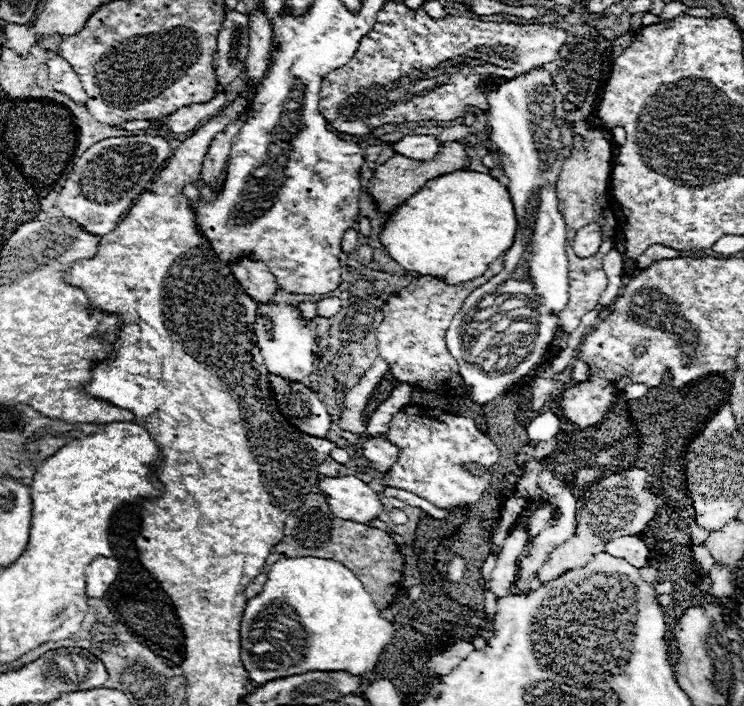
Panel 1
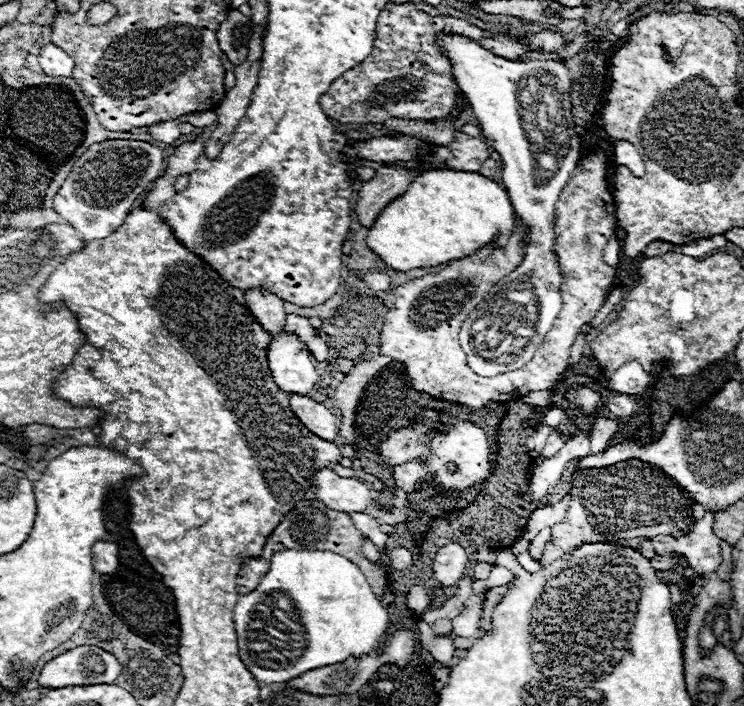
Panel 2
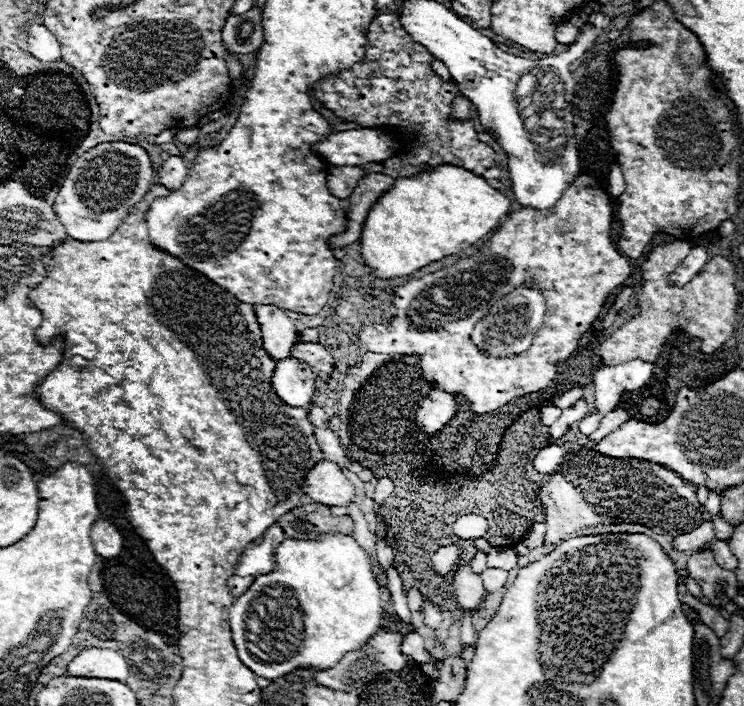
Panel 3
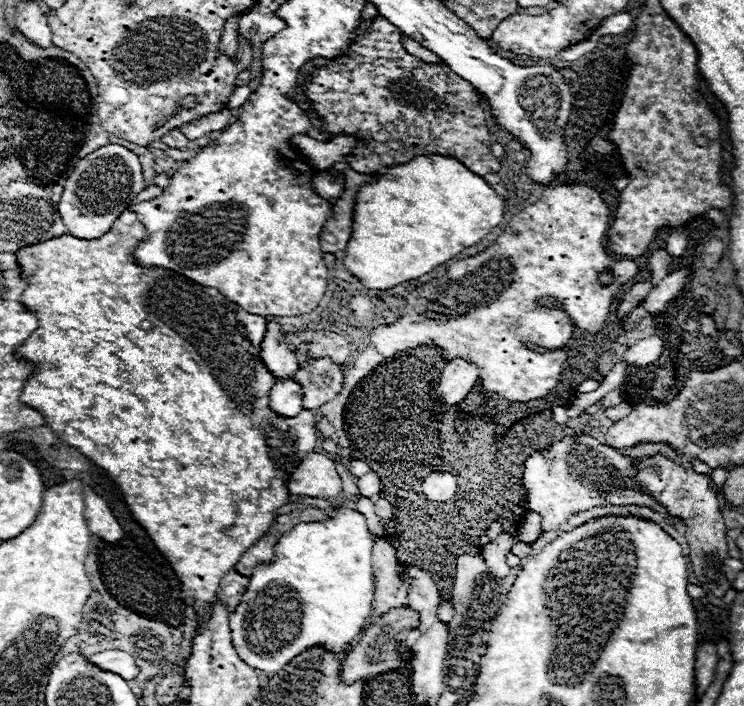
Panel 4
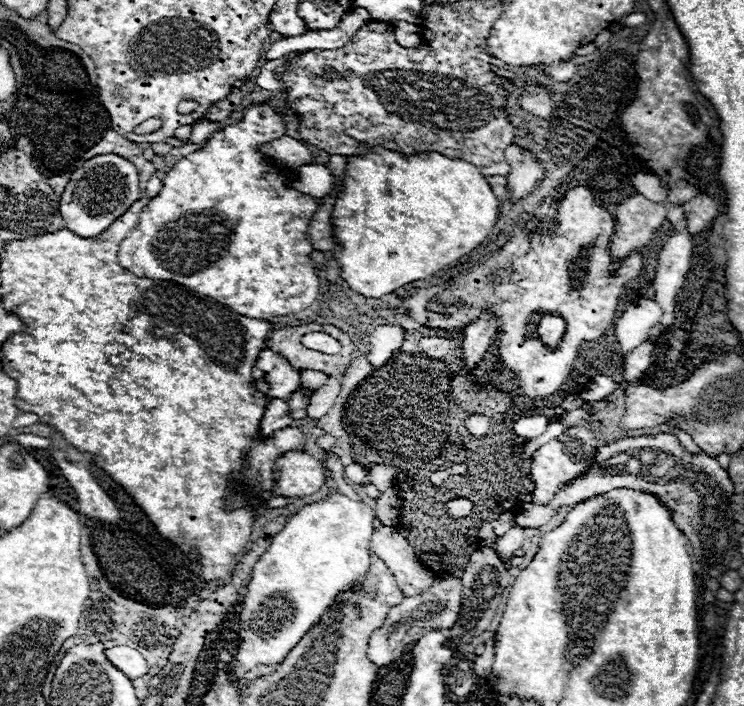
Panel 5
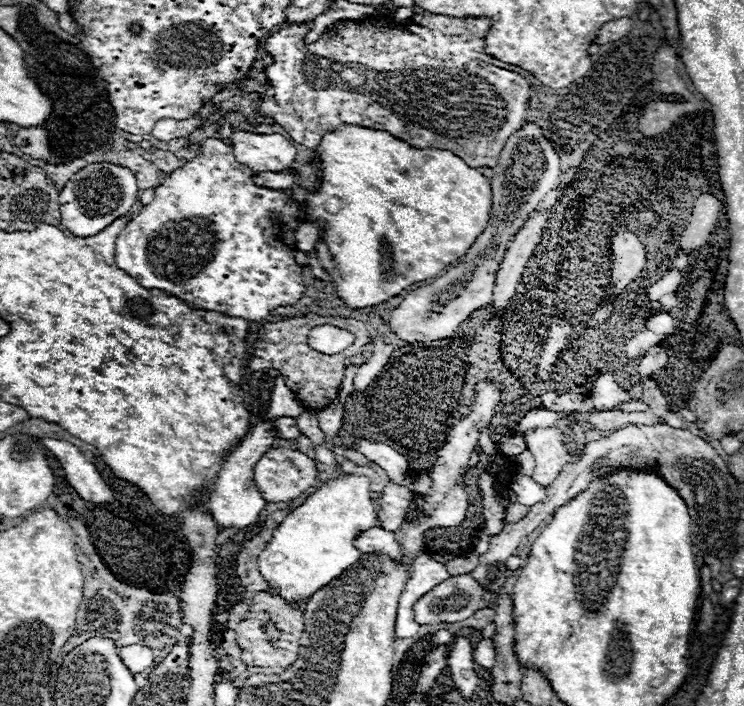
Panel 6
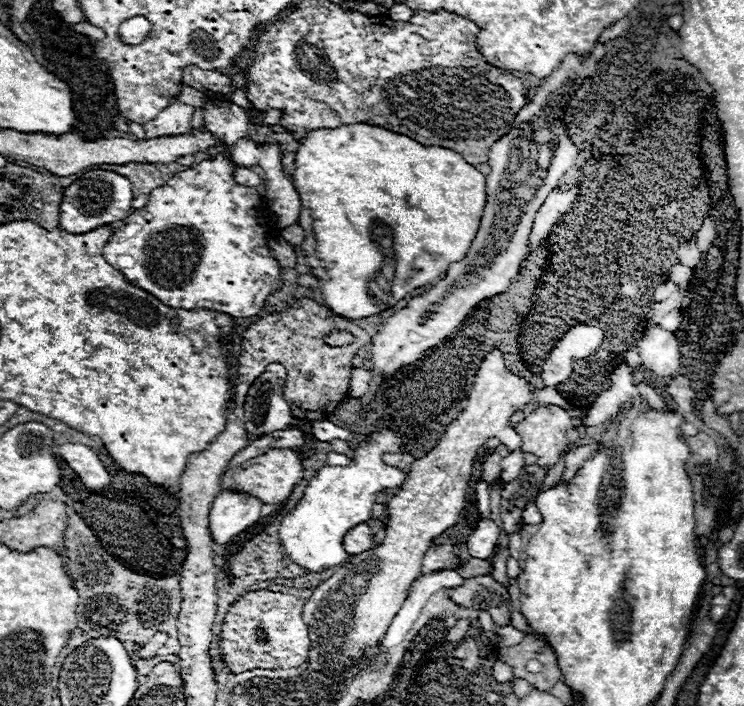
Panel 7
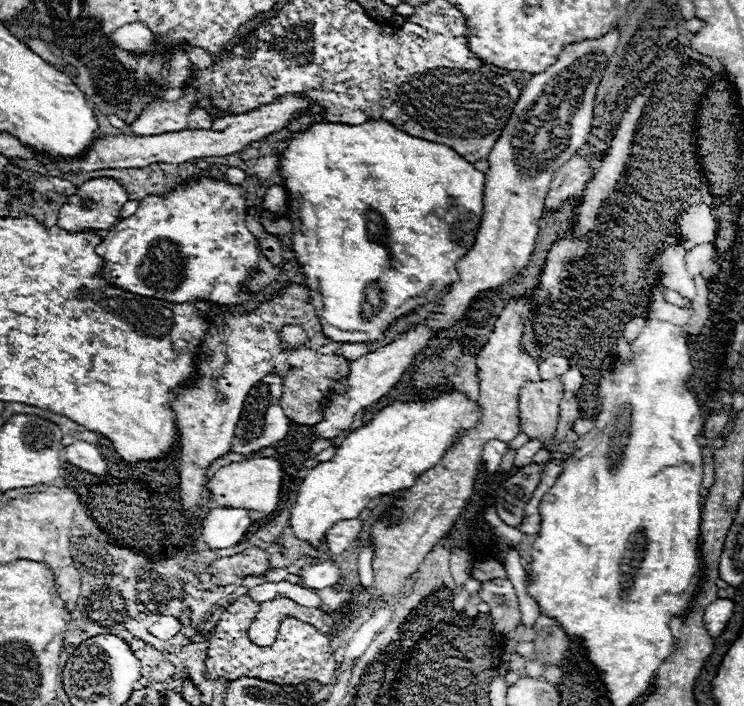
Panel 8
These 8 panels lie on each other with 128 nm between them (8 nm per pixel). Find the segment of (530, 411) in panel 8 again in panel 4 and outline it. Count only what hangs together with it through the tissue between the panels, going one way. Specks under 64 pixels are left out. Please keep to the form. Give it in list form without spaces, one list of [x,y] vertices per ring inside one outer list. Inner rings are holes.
[[[566,436],[550,448],[532,454],[526,460],[526,470],[522,478],[524,488],[528,490],[530,510],[537,512],[542,518],[542,530],[564,531],[570,514],[586,512],[594,506],[648,506],[654,512],[670,518],[672,522],[682,522],[678,516],[670,516],[670,512],[652,500],[638,484],[636,472],[632,466],[632,458],[620,452],[600,452],[600,442],[592,436]]]

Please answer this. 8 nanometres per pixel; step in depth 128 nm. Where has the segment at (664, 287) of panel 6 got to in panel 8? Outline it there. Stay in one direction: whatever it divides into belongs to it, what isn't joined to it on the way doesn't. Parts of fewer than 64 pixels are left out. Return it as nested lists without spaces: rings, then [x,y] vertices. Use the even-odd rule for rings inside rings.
[[[700,244],[700,246],[696,246],[686,256],[686,269],[690,276],[694,276],[698,272],[704,272],[706,280],[710,282],[720,272],[720,264],[718,264],[718,258],[716,258],[714,244]]]

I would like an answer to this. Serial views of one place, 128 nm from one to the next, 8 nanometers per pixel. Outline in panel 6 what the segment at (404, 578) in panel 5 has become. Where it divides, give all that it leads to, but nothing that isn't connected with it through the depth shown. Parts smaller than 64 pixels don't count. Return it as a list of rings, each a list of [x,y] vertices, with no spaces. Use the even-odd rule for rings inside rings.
[[[380,526],[370,528],[368,532],[360,534],[356,538],[356,546],[360,552],[384,552],[388,556],[392,556],[392,560],[396,560],[398,564],[402,564],[402,552],[400,552],[400,542],[396,540],[394,532],[382,530]]]

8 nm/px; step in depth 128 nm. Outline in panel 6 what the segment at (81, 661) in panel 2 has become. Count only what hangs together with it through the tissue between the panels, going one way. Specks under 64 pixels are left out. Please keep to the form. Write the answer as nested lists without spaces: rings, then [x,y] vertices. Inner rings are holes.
[[[132,644],[132,646],[122,646],[120,648],[120,660],[124,658],[124,666],[132,672],[132,674],[140,674],[148,668],[154,666],[154,656],[152,656],[152,650],[146,648],[146,646],[138,646],[138,644]]]

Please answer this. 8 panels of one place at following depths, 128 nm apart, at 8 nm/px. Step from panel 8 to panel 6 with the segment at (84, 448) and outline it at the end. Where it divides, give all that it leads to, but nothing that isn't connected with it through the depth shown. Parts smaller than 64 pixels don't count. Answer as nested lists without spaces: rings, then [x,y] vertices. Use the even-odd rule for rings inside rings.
[[[38,438],[38,442],[44,444],[60,460],[66,480],[84,502],[90,502],[96,506],[112,504],[114,500],[112,490],[104,484],[94,464],[88,462],[76,446],[72,446],[66,440],[54,440],[54,438]]]

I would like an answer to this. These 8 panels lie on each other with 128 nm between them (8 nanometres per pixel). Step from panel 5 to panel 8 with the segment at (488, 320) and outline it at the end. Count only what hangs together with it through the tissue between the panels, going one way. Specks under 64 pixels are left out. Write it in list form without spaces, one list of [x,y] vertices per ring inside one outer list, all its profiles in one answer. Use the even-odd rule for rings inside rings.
[[[572,156],[554,176],[550,192],[546,196],[546,212],[558,210],[568,198],[578,196],[586,182],[592,178],[592,166],[578,156]]]

